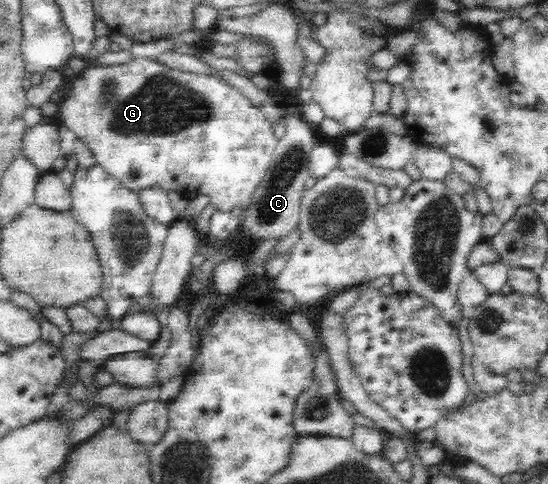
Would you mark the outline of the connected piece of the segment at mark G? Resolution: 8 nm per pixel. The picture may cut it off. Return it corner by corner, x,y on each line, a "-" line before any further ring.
134,58
127,64
119,66
105,66
90,63
77,76
68,80
65,84
66,93
62,101
57,104
59,116
63,120
64,126
73,132
78,140
85,143
95,155
97,165
103,167
113,178
117,179
124,187
129,189
146,189
149,187
159,187
163,190
175,190
182,193
187,199
192,199
197,194
206,194
210,198
210,203
215,211
230,212
235,206
245,208
251,206
251,194
259,186
269,164
272,154
275,152
278,138
275,137
272,124
265,120
261,109
251,105
251,101
235,87
223,82
219,78
211,75
193,74
190,71
176,70
156,60
147,58

